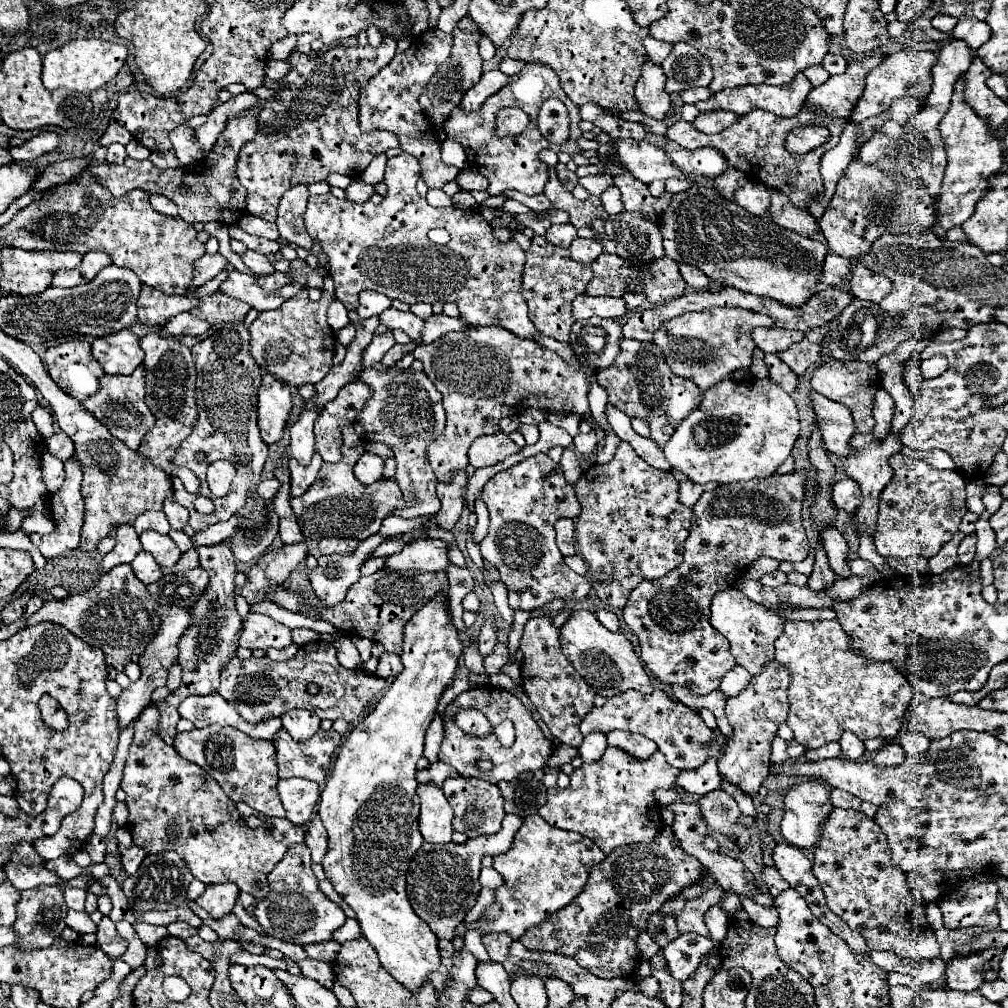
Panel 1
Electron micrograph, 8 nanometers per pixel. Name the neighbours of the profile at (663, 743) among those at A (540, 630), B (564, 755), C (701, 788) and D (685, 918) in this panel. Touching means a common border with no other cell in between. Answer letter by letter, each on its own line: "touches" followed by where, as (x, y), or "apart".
A: touches (582, 719)
B: apart
C: touches (700, 765)
D: apart

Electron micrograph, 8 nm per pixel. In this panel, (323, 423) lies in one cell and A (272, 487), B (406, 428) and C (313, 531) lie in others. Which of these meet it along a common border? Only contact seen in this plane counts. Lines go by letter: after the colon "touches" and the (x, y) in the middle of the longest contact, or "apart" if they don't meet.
A: apart
B: touches (366, 401)
C: touches (340, 459)

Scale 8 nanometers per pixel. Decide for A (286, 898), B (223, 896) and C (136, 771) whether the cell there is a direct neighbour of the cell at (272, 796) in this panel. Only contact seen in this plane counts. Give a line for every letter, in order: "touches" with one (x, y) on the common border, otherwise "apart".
A: apart
B: apart
C: touches (206, 772)

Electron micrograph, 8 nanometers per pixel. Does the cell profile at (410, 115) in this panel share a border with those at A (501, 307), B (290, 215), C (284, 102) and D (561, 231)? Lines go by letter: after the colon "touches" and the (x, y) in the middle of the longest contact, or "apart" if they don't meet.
A: touches (415, 159)
B: apart
C: touches (358, 111)
D: apart

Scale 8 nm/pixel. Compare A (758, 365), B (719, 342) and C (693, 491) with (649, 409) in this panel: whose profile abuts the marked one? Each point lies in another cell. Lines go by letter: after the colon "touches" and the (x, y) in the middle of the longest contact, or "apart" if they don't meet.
A: apart
B: touches (673, 370)
C: apart

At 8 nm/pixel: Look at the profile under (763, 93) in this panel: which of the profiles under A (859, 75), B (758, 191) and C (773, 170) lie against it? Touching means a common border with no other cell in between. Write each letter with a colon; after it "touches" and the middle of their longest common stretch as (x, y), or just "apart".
A: touches (806, 96)
B: apart
C: touches (773, 112)

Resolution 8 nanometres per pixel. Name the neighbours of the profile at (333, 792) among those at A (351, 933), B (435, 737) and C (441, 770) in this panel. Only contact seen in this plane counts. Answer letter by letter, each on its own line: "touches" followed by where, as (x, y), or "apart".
A: touches (359, 927)
B: touches (425, 734)
C: touches (416, 777)

